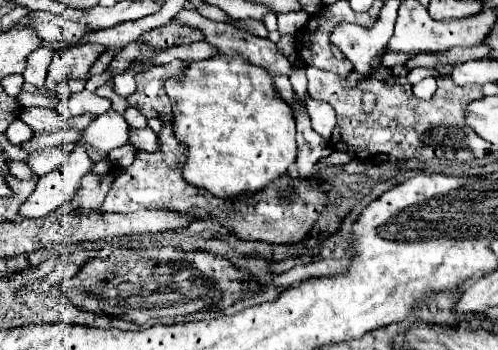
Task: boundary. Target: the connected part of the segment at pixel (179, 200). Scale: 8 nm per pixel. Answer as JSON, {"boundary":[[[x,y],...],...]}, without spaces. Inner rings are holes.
{"boundary":[[[166,123],[162,133],[160,133],[160,149],[156,153],[144,153],[140,151],[136,161],[126,169],[126,173],[118,175],[104,201],[104,211],[116,211],[116,213],[130,213],[130,211],[140,211],[140,209],[168,209],[168,211],[180,211],[192,217],[204,217],[204,219],[220,219],[218,209],[220,201],[206,191],[200,191],[198,187],[192,187],[184,181],[182,169],[180,169],[180,159],[182,167],[186,163],[188,149],[184,143],[180,143],[174,137],[174,125]]]}

